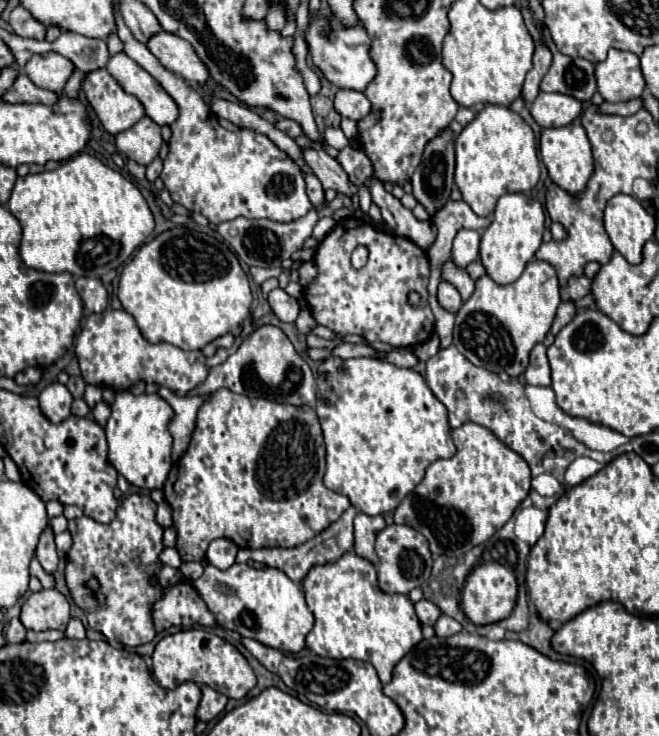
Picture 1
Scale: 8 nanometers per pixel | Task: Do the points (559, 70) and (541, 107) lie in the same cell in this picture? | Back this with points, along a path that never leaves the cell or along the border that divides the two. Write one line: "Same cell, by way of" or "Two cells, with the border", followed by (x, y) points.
Two cells, with the border (539, 92), (558, 92), (563, 93), (564, 95), (571, 95), (572, 97), (578, 99), (578, 101), (581, 101), (585, 104)

